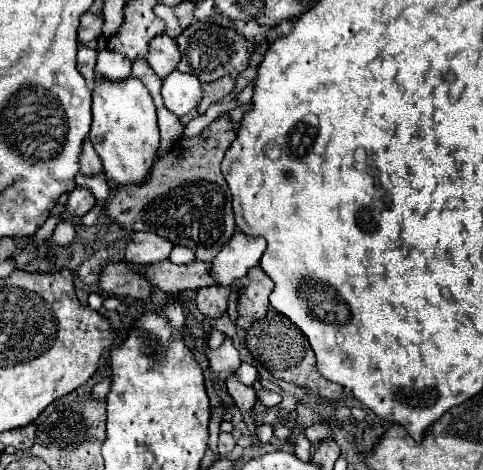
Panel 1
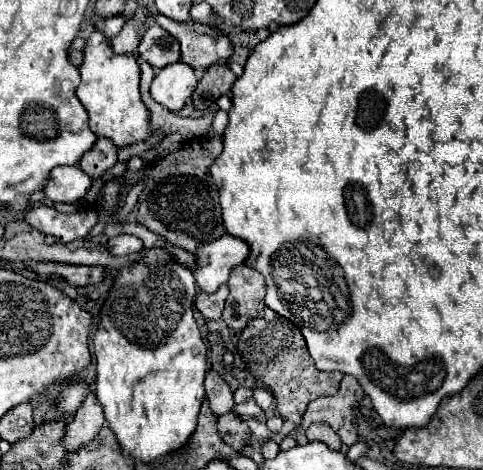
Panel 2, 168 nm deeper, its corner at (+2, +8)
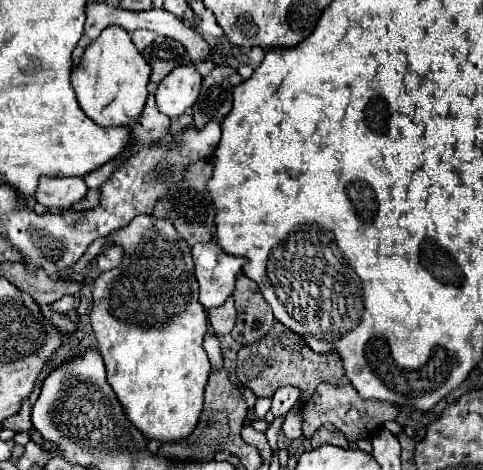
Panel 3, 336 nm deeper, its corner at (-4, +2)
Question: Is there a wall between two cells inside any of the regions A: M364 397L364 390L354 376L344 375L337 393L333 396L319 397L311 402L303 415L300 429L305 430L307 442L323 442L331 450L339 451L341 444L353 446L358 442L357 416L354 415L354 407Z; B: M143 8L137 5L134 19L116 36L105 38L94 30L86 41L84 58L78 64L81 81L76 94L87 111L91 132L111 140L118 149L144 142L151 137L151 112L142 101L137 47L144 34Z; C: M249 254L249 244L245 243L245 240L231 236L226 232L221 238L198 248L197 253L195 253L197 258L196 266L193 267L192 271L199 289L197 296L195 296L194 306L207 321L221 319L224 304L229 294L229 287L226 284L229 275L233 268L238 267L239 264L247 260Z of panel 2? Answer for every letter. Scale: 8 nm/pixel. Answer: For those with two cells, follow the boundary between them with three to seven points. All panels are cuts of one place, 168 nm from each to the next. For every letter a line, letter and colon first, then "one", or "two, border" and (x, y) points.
A: two, border (305, 430), (312, 423), (326, 423), (342, 443)
B: two, border (109, 40), (109, 47), (116, 54), (129, 54), (132, 52), (135, 54)
C: two, border (225, 283), (210, 293), (199, 290)

